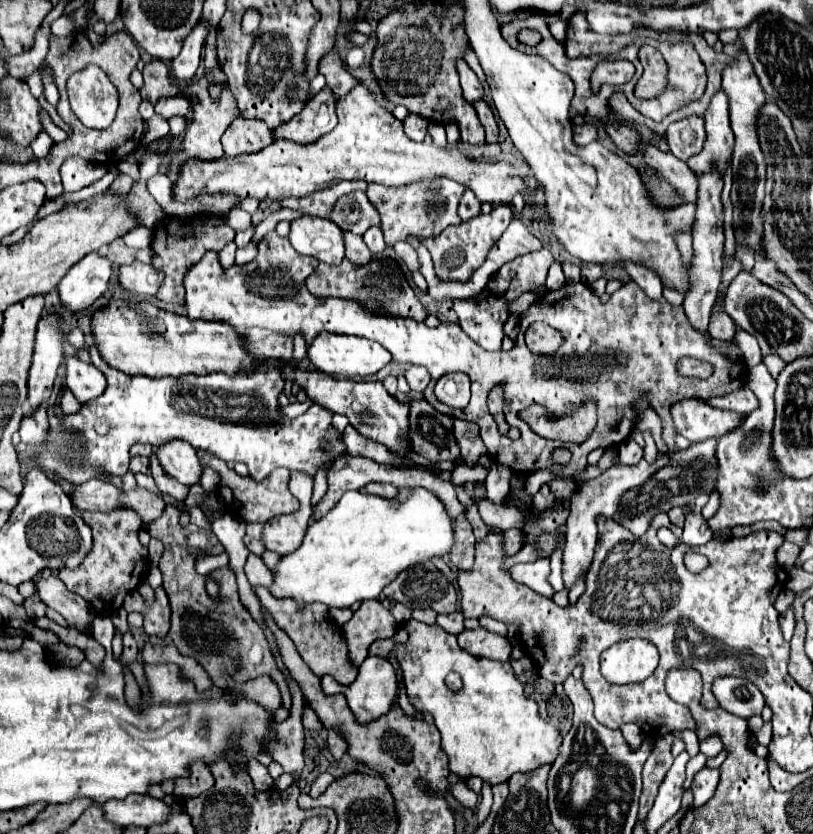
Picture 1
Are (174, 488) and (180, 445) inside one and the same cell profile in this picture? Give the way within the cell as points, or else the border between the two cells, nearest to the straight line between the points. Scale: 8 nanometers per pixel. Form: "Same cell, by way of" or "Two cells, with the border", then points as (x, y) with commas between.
Two cells, with the border (152, 455), (157, 457), (157, 460), (161, 463), (167, 474), (170, 474), (188, 487)

